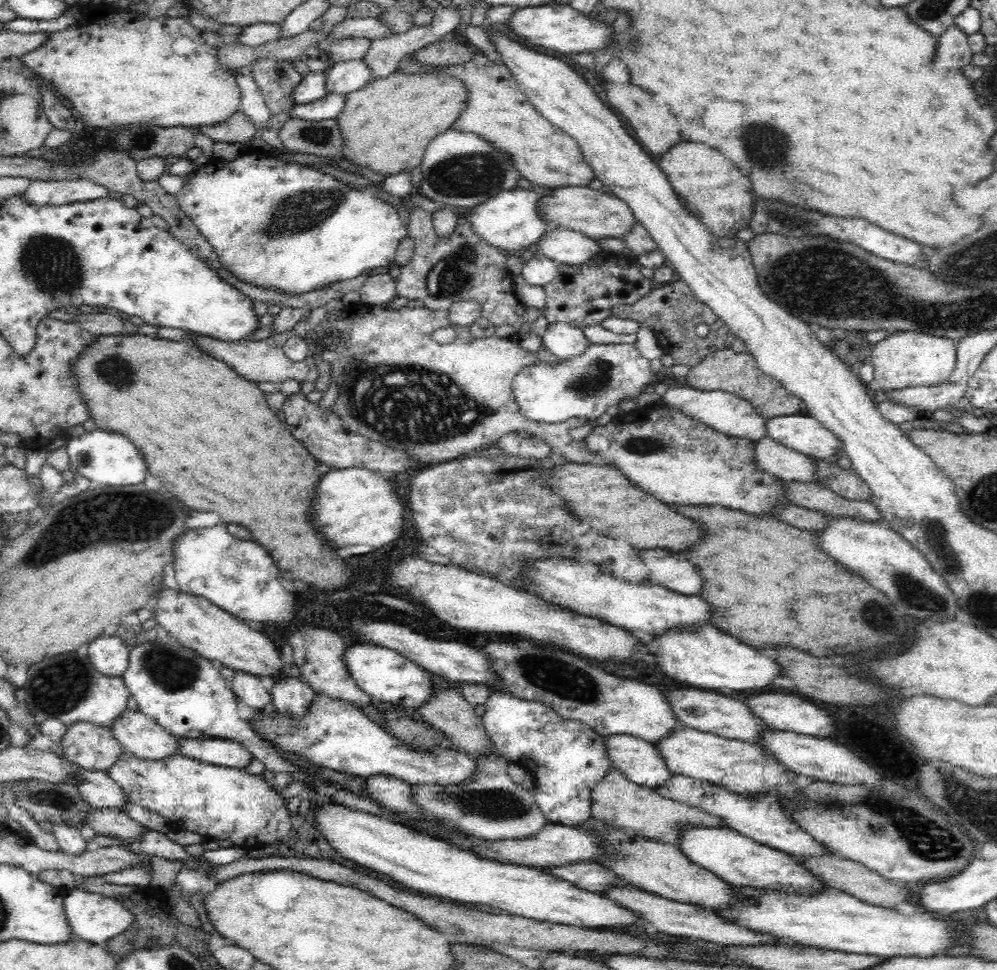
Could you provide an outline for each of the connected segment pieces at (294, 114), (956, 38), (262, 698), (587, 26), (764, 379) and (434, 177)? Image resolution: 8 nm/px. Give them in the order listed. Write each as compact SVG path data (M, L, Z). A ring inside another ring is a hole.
M326 94L326 96L314 100L314 102L304 105L296 105L288 111L290 120L308 120L318 122L322 120L336 119L338 114L344 109L345 96L335 96Z
M956 25L949 26L938 38L934 63L940 68L962 68L969 64L973 52L970 49L967 34Z
M232 671L231 691L238 701L244 701L244 704L254 711L271 706L270 691L267 690L266 683L249 673Z
M540 5L517 8L506 20L506 27L520 39L538 47L540 50L554 52L598 52L612 42L612 28L606 28L602 22L592 20L590 15L579 13L568 5Z
M732 349L716 350L716 352L710 352L704 356L696 366L688 371L685 376L687 386L705 391L722 389L724 392L734 393L734 395L750 401L754 409L766 419L796 415L800 412L801 400L790 394L778 380L762 373L750 353L736 353Z
M448 130L439 136L436 136L431 144L426 147L423 160L419 165L422 171L420 185L415 190L424 196L427 196L435 203L460 208L474 208L486 200L490 200L499 192L513 189L516 181L521 178L518 169L514 168L513 162L504 151L494 149L489 142L483 140L481 136L470 132L457 132L457 130Z

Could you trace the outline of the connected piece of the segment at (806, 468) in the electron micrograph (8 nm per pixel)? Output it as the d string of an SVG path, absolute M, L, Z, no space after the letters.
M770 437L758 438L754 443L754 463L762 471L781 480L810 482L814 480L814 463L805 454L798 453Z

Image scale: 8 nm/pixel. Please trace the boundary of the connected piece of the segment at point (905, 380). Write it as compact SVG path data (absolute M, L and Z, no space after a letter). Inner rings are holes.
M898 331L873 346L874 387L894 390L918 386L936 386L950 380L956 361L956 342L932 333Z

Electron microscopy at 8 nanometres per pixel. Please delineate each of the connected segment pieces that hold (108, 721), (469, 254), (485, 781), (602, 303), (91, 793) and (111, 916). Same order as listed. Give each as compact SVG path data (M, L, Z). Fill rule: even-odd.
M82 651L63 653L44 659L42 662L30 665L26 675L27 681L21 687L25 694L23 704L38 720L54 718L66 726L80 722L111 728L114 720L118 720L118 716L122 716L122 712L126 712L126 698L128 698L129 692L124 680L118 676L108 676L98 672Z
M416 209L410 213L407 236L416 244L416 250L413 250L410 260L400 267L400 274L395 280L396 294L389 302L378 307L388 309L394 299L402 296L409 300L419 300L430 310L447 310L455 302L470 300L478 305L478 317L486 318L494 328L505 324L518 325L520 321L516 316L516 307L519 300L514 292L512 274L506 267L507 253L481 242L473 234L468 221L456 226L450 237L437 238L436 246L430 250L430 244L420 244L420 234L428 226L420 224L420 216L430 214L424 214L424 209Z
M494 751L472 756L474 772L461 784L411 784L412 803L428 820L450 823L478 839L507 841L536 836L550 822L535 801L535 795L508 775L508 761Z
M604 251L582 264L557 265L556 278L543 286L546 293L545 317L547 322L570 323L578 328L599 324L610 317L610 308L618 304L634 304L653 288L651 279L645 278L634 258L625 258Z
M76 768L76 789L80 791L80 796L92 807L96 808L116 808L120 811L126 804L124 789L114 783L106 774L106 771L86 770Z
M76 888L67 890L64 898L62 898L62 905L64 905L66 921L70 924L72 936L86 942L94 942L94 944L102 944L104 940L114 938L116 934L120 934L124 928L128 928L134 921L132 913L122 907L118 900L101 894L84 892Z

